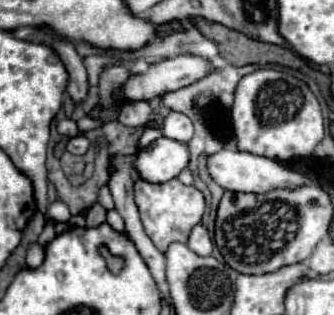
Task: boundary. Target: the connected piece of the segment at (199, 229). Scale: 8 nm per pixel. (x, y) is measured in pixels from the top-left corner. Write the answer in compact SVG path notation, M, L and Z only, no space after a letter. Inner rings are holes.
M194 225L186 243L198 255L212 255L212 239L202 225Z

